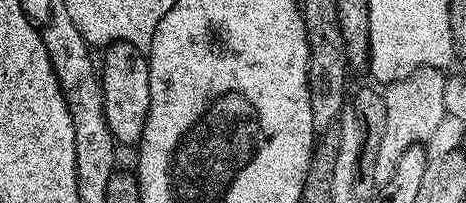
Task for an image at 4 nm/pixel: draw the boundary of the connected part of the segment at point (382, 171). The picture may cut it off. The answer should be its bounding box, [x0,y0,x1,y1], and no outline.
[374,70,448,187]

